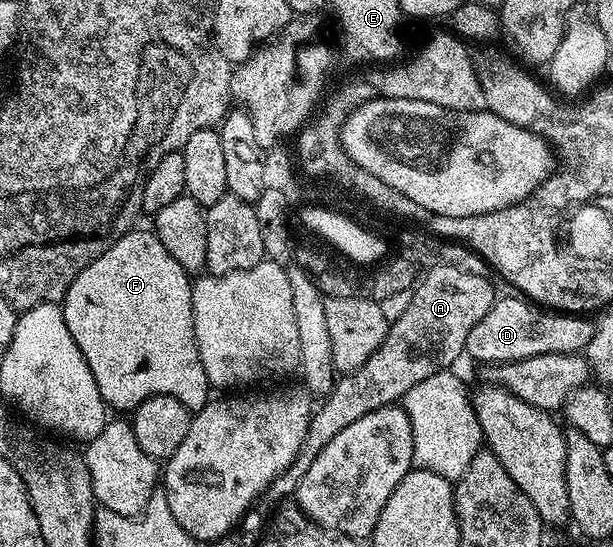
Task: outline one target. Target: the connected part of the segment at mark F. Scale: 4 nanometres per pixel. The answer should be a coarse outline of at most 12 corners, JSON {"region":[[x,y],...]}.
{"region":[[141,227],[60,304],[111,410],[212,386],[191,274]]}

